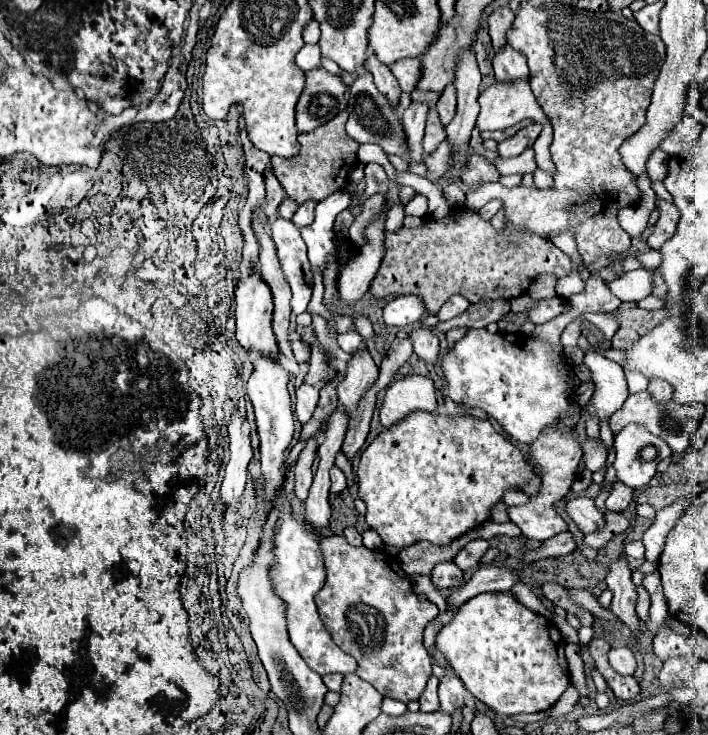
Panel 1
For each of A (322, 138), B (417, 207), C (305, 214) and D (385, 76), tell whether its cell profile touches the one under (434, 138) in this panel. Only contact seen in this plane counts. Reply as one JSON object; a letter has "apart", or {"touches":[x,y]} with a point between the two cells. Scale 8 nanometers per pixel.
{"A":"apart","B":"apart","C":"apart","D":"apart"}

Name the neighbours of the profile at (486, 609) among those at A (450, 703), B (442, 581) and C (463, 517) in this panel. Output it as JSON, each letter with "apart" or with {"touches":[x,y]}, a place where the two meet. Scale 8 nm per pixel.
{"A":{"touches":[460,680]},"B":"apart","C":"apart"}

